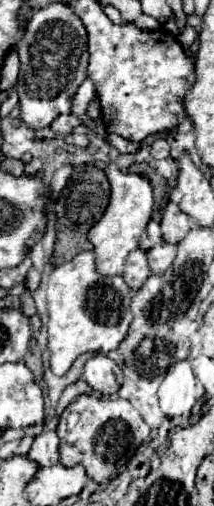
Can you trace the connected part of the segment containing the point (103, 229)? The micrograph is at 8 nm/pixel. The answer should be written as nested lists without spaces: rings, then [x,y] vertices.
[[[113,162],[107,168],[107,178],[111,184],[111,198],[109,206],[103,214],[103,218],[89,230],[87,238],[93,244],[93,250],[97,254],[97,270],[107,276],[123,274],[125,258],[135,246],[139,246],[139,236],[147,228],[147,222],[151,220],[153,210],[153,190],[145,176],[133,174],[133,172],[121,172]]]

